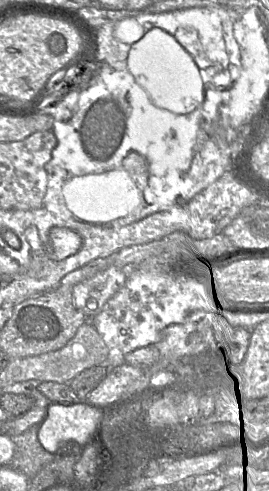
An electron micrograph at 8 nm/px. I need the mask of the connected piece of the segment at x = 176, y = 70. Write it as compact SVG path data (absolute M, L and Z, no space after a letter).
M151 27L134 42L128 51L127 69L159 108L175 114L188 114L199 108L205 97L201 75L207 69L199 69L192 56L166 31Z

